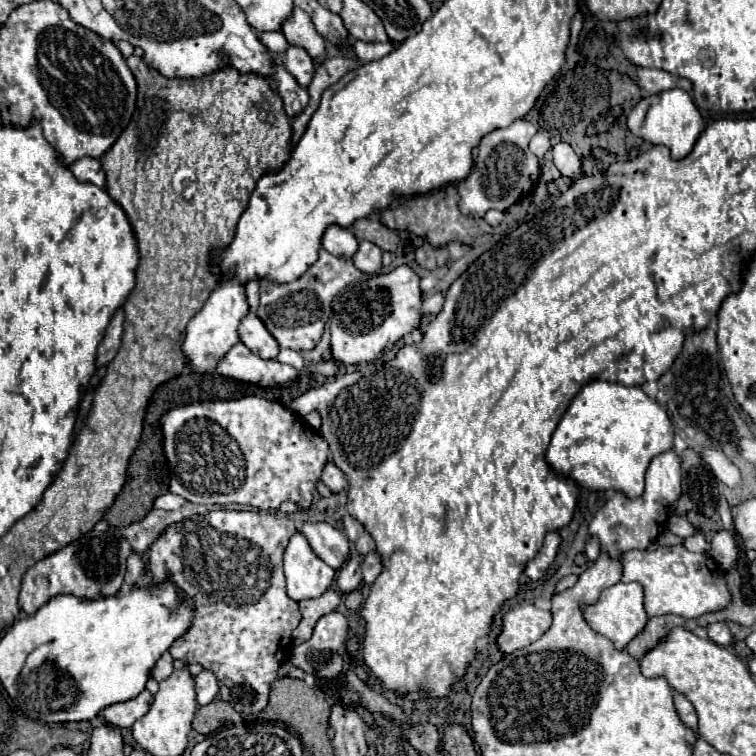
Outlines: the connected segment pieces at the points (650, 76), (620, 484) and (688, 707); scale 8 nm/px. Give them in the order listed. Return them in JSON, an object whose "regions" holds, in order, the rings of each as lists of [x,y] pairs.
{"regions":[[[[638,67],[638,85],[648,95],[656,95],[656,93],[678,87],[678,79],[680,77],[666,73],[662,69],[642,69],[642,67]]],[[[590,381],[572,401],[564,413],[560,425],[556,427],[552,441],[546,451],[548,465],[558,473],[558,477],[574,479],[576,485],[594,491],[622,491],[628,497],[640,497],[644,491],[644,473],[654,455],[672,447],[672,423],[666,411],[656,399],[650,399],[640,387],[624,387],[620,383]]],[[[674,693],[674,705],[676,705],[676,711],[678,711],[680,721],[682,721],[686,727],[696,729],[696,725],[698,725],[698,717],[696,717],[696,711],[694,711],[692,703],[690,703],[684,695]]]]}

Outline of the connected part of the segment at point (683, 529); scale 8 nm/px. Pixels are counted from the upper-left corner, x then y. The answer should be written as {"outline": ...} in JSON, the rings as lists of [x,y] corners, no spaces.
{"outline":[[[670,515],[666,527],[668,527],[674,535],[678,535],[678,537],[682,537],[682,539],[686,539],[686,537],[690,537],[690,535],[696,535],[696,533],[702,533],[702,531],[696,529],[692,523],[688,523],[688,519],[686,519],[684,515]]]}

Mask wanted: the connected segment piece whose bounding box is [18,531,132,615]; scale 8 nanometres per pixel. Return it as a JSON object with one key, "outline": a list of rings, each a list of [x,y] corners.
{"outline":[[[88,531],[80,539],[66,545],[64,549],[44,557],[36,565],[32,565],[28,573],[24,573],[18,605],[22,611],[32,615],[48,599],[62,593],[70,593],[84,599],[100,599],[100,597],[116,595],[124,581],[126,559],[130,557],[130,553],[132,547],[128,545],[128,541],[124,541],[124,537],[116,535],[114,531],[104,531],[104,533]]]}

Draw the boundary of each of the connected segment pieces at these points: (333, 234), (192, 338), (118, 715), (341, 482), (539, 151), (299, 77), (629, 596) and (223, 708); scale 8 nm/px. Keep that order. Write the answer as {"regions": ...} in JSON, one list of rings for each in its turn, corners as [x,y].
{"regions":[[[[330,225],[322,237],[322,245],[334,257],[352,257],[358,251],[358,239],[338,225]]],[[[222,281],[208,297],[204,307],[190,319],[186,327],[186,339],[182,343],[182,353],[188,359],[188,367],[194,373],[214,373],[216,365],[222,361],[224,353],[232,345],[240,341],[238,337],[238,323],[242,317],[248,313],[248,303],[246,303],[246,291],[244,285],[238,281]]],[[[142,691],[138,697],[124,701],[124,703],[114,703],[110,707],[106,707],[102,711],[102,717],[108,725],[114,727],[132,727],[134,721],[138,721],[140,717],[144,717],[152,705],[152,693],[150,691]]],[[[328,461],[328,465],[324,467],[322,481],[324,481],[324,485],[326,485],[332,493],[340,493],[340,491],[348,489],[348,477],[346,477],[332,461]]],[[[536,133],[532,139],[530,139],[530,151],[538,157],[542,157],[546,151],[550,149],[550,139],[544,135],[544,133]]],[[[290,45],[288,51],[286,51],[286,59],[284,59],[284,67],[288,69],[288,73],[298,81],[300,87],[308,87],[310,81],[312,81],[312,75],[314,75],[314,61],[312,57],[296,47],[296,45]]],[[[620,581],[608,589],[604,589],[596,603],[586,605],[582,615],[596,633],[600,633],[602,637],[608,637],[616,649],[624,649],[628,645],[628,641],[644,629],[644,625],[648,621],[642,599],[644,599],[644,589],[640,583],[622,583]]],[[[212,701],[204,707],[200,707],[194,715],[194,721],[192,721],[192,727],[202,733],[202,735],[208,735],[224,725],[234,725],[240,721],[240,713],[234,711],[234,707],[226,701]]]]}

